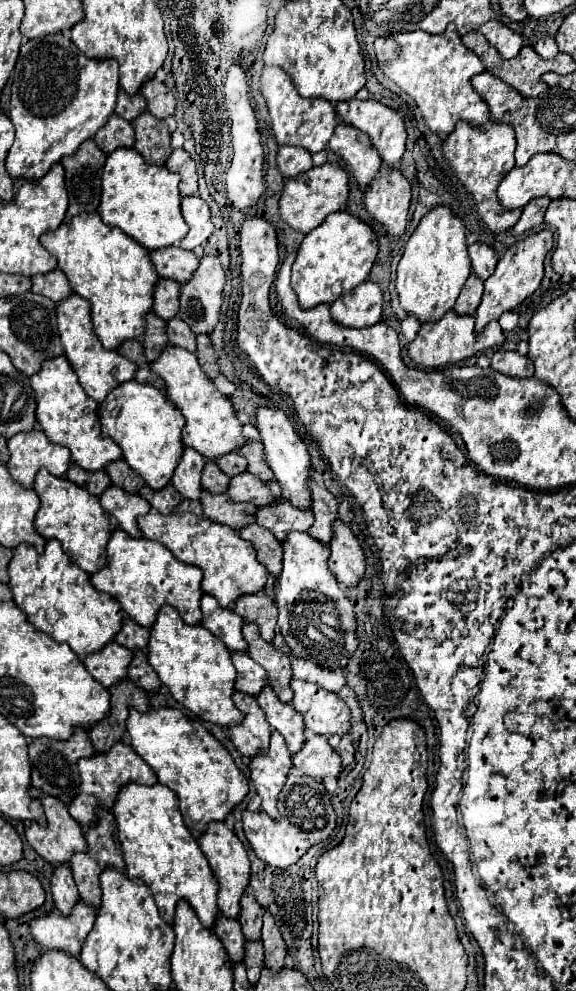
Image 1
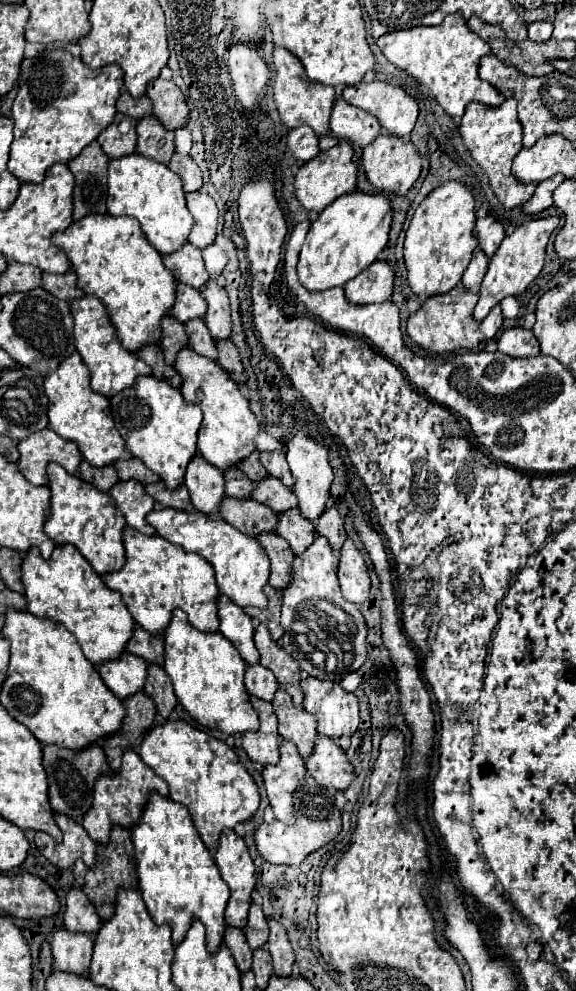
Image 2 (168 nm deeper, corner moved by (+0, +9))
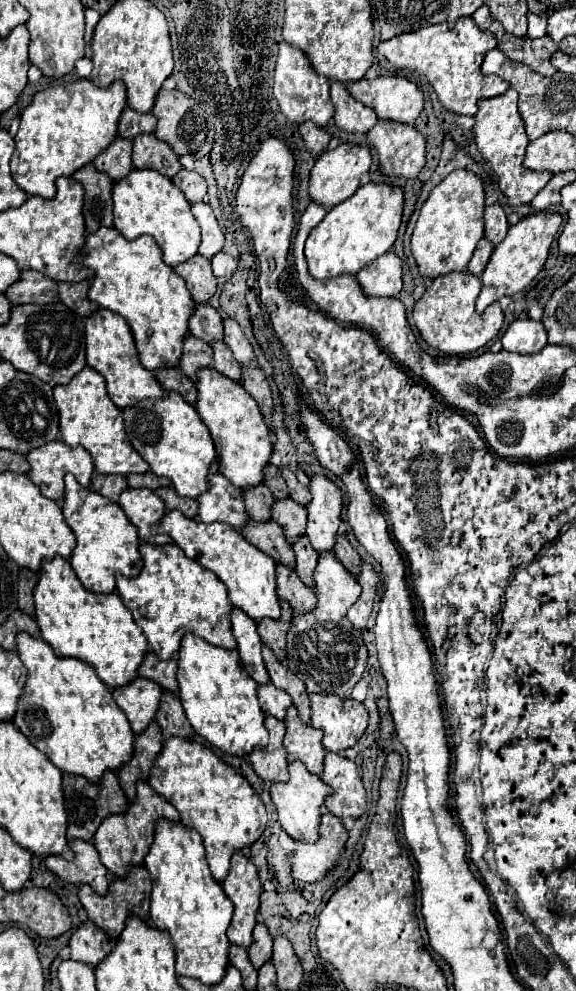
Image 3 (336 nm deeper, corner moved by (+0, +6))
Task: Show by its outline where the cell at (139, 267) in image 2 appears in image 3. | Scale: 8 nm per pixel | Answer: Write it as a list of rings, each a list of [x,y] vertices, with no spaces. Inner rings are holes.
[[[100,226],[96,232],[86,234],[78,260],[84,266],[92,268],[92,272],[94,272],[92,284],[88,290],[88,298],[92,302],[96,302],[100,308],[120,314],[128,322],[142,366],[146,370],[156,370],[166,364],[176,366],[178,358],[182,354],[182,338],[188,334],[188,318],[192,314],[194,300],[190,298],[190,292],[186,290],[186,284],[182,282],[182,278],[178,278],[178,274],[174,274],[174,270],[168,264],[164,264],[162,250],[156,246],[156,242],[150,236],[126,240],[116,228]]]

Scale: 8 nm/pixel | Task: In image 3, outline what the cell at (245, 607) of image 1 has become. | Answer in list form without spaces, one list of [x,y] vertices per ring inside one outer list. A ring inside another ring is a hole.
[[[280,600],[280,610],[282,616],[278,620],[270,620],[270,618],[262,618],[258,622],[258,634],[262,638],[264,644],[268,644],[278,660],[286,658],[286,632],[290,628],[290,618],[292,618],[292,608],[286,600]]]

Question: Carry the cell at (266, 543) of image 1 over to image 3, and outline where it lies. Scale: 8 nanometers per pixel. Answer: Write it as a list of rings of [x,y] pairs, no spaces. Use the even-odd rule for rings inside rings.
[[[278,564],[276,566],[276,578],[278,578],[278,596],[286,602],[290,602],[290,606],[296,612],[306,612],[310,610],[310,606],[314,606],[314,590],[310,590],[310,586],[306,586],[300,576],[296,574],[296,570],[292,566],[284,566]]]

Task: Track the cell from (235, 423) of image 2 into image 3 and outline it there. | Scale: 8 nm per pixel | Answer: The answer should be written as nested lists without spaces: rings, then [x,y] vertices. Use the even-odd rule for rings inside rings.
[[[200,368],[196,372],[196,412],[200,414],[202,422],[208,426],[220,462],[220,474],[224,474],[234,486],[246,488],[256,486],[262,482],[262,470],[268,464],[272,442],[268,436],[268,426],[264,424],[262,412],[258,404],[242,386],[214,368]]]

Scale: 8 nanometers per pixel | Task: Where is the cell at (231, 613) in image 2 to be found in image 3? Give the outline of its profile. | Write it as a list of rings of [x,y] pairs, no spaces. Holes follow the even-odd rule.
[[[232,608],[230,612],[230,624],[232,624],[232,634],[236,638],[238,644],[238,654],[242,658],[244,668],[248,670],[248,674],[258,682],[268,682],[268,672],[264,668],[262,656],[260,656],[260,648],[262,648],[262,640],[256,632],[256,622],[246,616],[242,610]]]

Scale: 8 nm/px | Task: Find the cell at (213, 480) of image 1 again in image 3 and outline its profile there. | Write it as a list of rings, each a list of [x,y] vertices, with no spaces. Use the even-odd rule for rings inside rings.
[[[266,484],[242,488],[242,498],[252,520],[270,520],[270,506],[274,502],[274,496]]]

